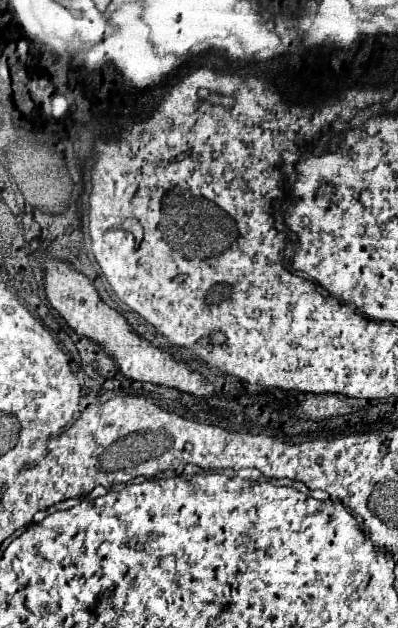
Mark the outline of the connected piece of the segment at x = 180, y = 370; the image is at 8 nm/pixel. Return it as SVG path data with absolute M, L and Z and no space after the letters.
M48 260L44 264L44 268L46 268L46 276L44 276L46 296L48 296L50 304L60 312L60 316L64 316L64 320L68 322L68 326L72 330L76 330L78 334L92 338L100 346L104 346L104 350L118 362L124 376L128 376L132 380L174 386L174 388L180 388L180 390L196 394L196 396L214 394L214 388L208 382L204 382L196 372L190 372L184 364L174 362L168 354L160 352L150 342L138 338L134 334L134 330L128 326L128 322L124 320L124 316L120 316L116 310L112 310L110 306L106 306L102 302L96 288L84 274L76 272L70 264L64 264L60 260Z

